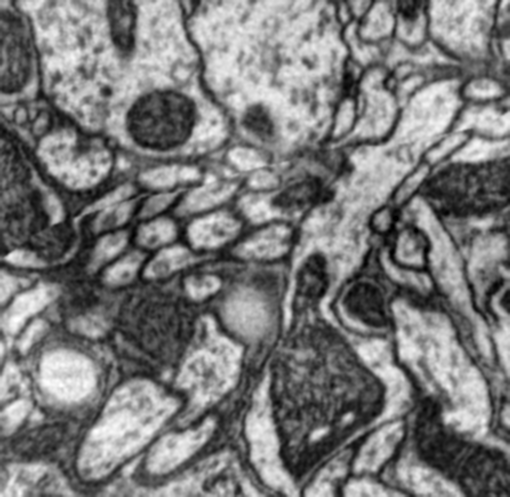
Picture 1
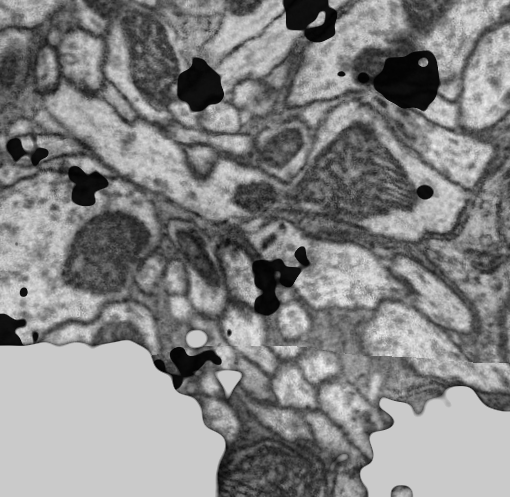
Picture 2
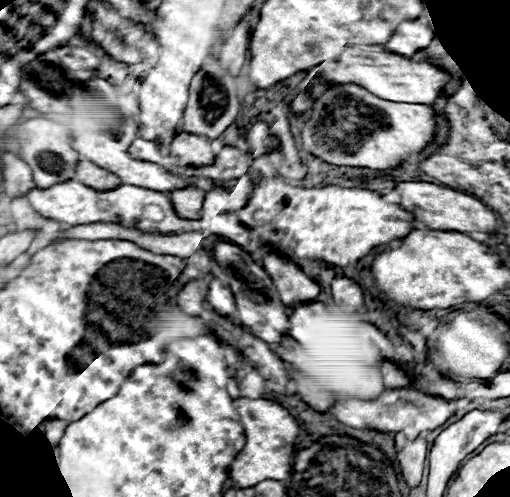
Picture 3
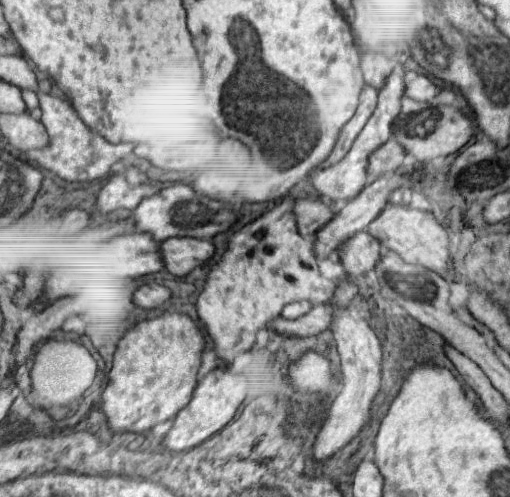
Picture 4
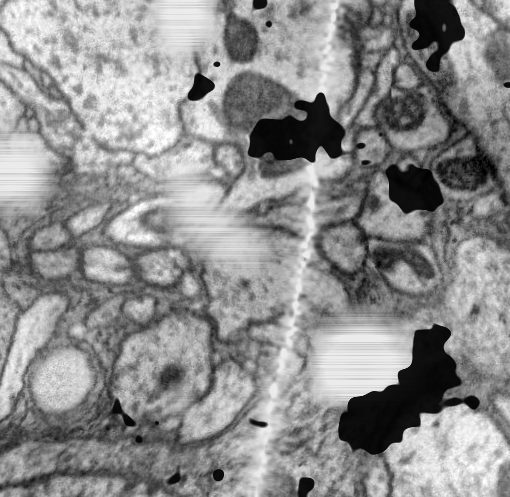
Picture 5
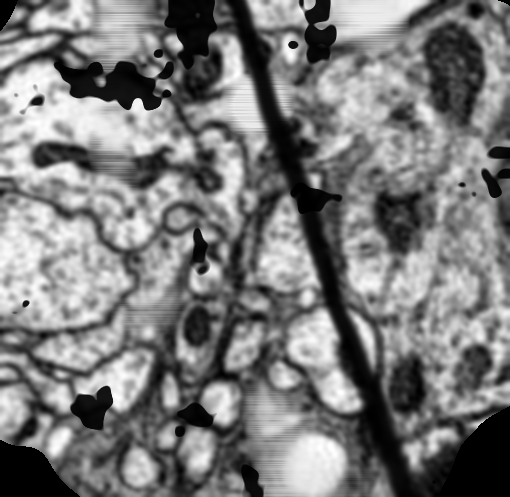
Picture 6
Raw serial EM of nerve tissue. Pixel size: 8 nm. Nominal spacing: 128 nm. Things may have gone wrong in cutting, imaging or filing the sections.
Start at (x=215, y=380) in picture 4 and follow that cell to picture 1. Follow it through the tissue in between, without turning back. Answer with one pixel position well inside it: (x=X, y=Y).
(x=174, y=449)

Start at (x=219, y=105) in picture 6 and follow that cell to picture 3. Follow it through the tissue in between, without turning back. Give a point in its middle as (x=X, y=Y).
(x=97, y=177)

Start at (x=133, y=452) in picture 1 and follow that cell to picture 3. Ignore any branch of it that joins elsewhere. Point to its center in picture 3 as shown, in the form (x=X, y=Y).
(x=431, y=268)

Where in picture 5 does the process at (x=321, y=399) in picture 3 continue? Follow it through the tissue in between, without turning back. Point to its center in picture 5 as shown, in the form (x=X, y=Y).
(x=54, y=237)

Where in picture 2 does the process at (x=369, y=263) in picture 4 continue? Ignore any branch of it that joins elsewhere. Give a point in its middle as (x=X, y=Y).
(x=218, y=116)

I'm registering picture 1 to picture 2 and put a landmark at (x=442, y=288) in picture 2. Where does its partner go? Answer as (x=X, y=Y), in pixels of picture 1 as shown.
(x=197, y=441)

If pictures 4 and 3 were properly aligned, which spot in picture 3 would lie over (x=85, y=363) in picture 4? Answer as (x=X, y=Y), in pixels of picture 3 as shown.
(x=446, y=331)

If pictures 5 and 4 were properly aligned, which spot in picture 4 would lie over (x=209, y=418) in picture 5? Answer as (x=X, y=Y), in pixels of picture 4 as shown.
(x=210, y=410)

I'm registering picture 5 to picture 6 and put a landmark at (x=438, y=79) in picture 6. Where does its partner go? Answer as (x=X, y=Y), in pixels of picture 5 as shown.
(x=509, y=345)

